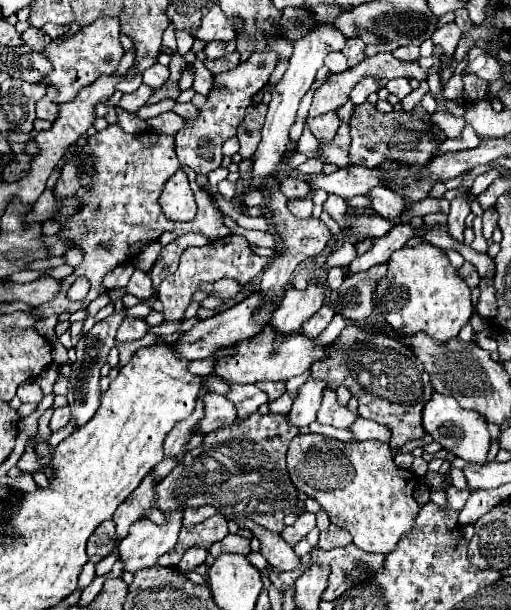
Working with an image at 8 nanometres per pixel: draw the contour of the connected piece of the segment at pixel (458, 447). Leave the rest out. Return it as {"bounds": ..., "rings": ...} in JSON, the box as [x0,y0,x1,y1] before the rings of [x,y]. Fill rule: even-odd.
{"bounds":[423,393,491,465],"rings":[[[435,393],[433,399],[425,405],[423,427],[437,443],[443,445],[443,449],[451,451],[455,457],[461,457],[461,459],[465,459],[469,463],[479,463],[479,465],[487,463],[491,435],[487,431],[485,417],[479,415],[477,411],[467,411],[455,399],[449,399],[447,395]]]}

